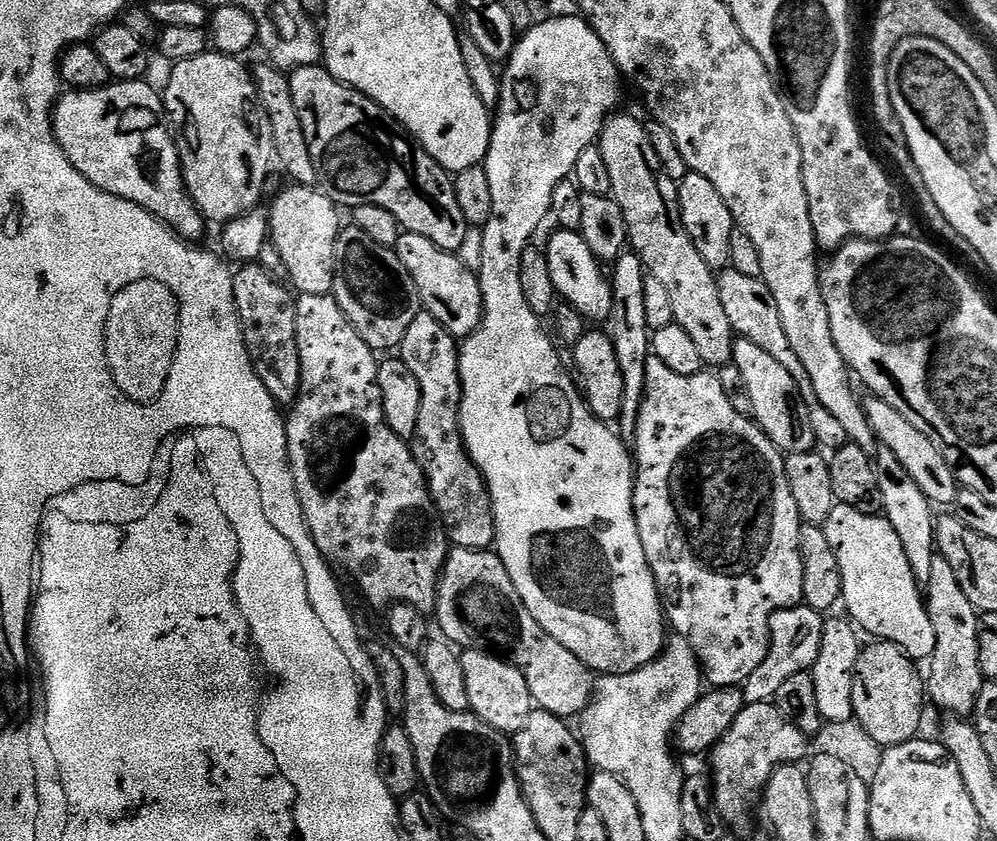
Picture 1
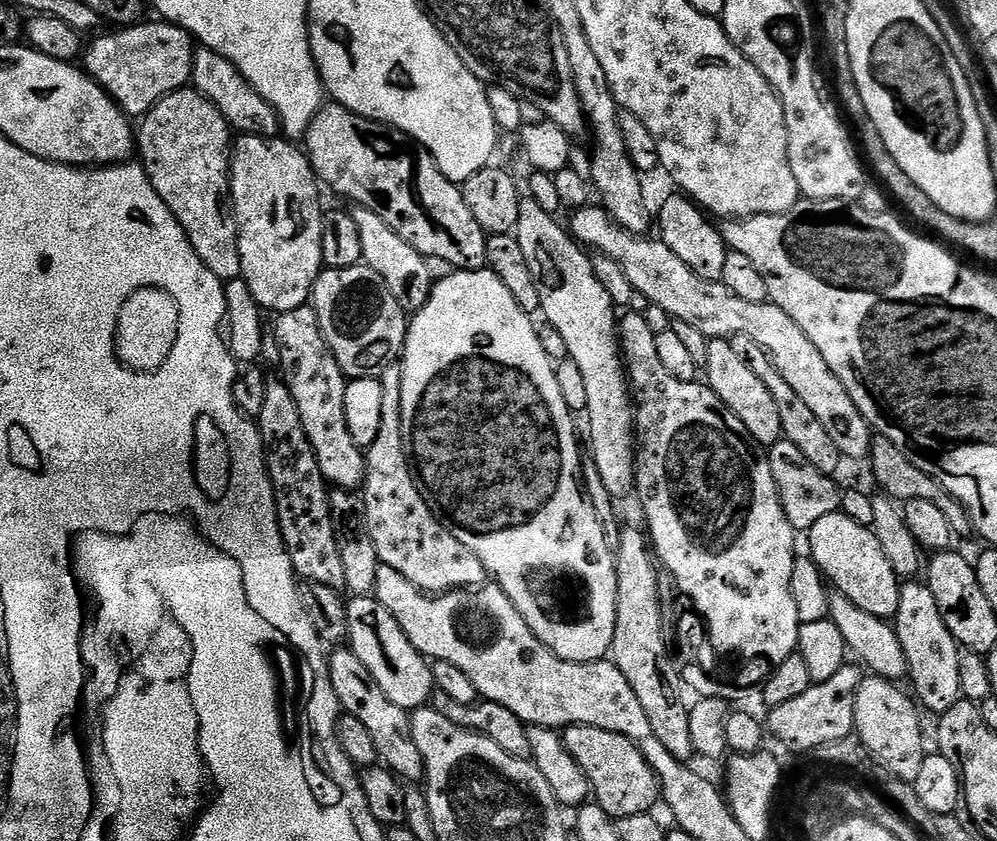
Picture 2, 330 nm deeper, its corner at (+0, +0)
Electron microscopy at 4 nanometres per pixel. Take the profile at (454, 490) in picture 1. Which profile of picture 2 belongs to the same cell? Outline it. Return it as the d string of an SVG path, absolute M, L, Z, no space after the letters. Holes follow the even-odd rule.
M389 366L383 369L379 381L382 386L382 426L378 429L378 438L374 438L374 442L366 450L362 485L362 523L368 537L374 542L376 557L387 571L389 568L392 574L406 578L406 582L410 582L425 594L475 590L489 579L488 572L474 553L466 550L466 546L462 546L462 542L458 542L458 538L454 538L454 534L450 534L450 530L444 527L443 520L425 500L408 464L408 455L402 442L402 378L399 367Z

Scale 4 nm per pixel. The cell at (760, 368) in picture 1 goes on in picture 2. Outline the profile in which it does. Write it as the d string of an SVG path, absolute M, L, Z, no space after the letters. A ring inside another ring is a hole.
M712 338L708 342L706 362L702 365L703 371L708 371L706 383L718 394L718 398L732 411L746 426L752 439L761 446L771 446L782 439L782 418L778 418L778 406L774 402L774 394L766 390L766 382L734 354L731 343L724 338Z

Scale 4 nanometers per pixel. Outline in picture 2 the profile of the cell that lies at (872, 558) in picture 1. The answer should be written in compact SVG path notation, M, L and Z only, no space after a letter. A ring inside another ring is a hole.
M845 512L826 514L826 518L818 518L814 526L806 533L810 559L824 573L827 583L837 592L841 592L858 610L866 610L866 614L874 614L878 618L888 620L895 617L898 610L901 581L890 566L890 558L882 551L875 532L866 526L858 526L854 518Z

